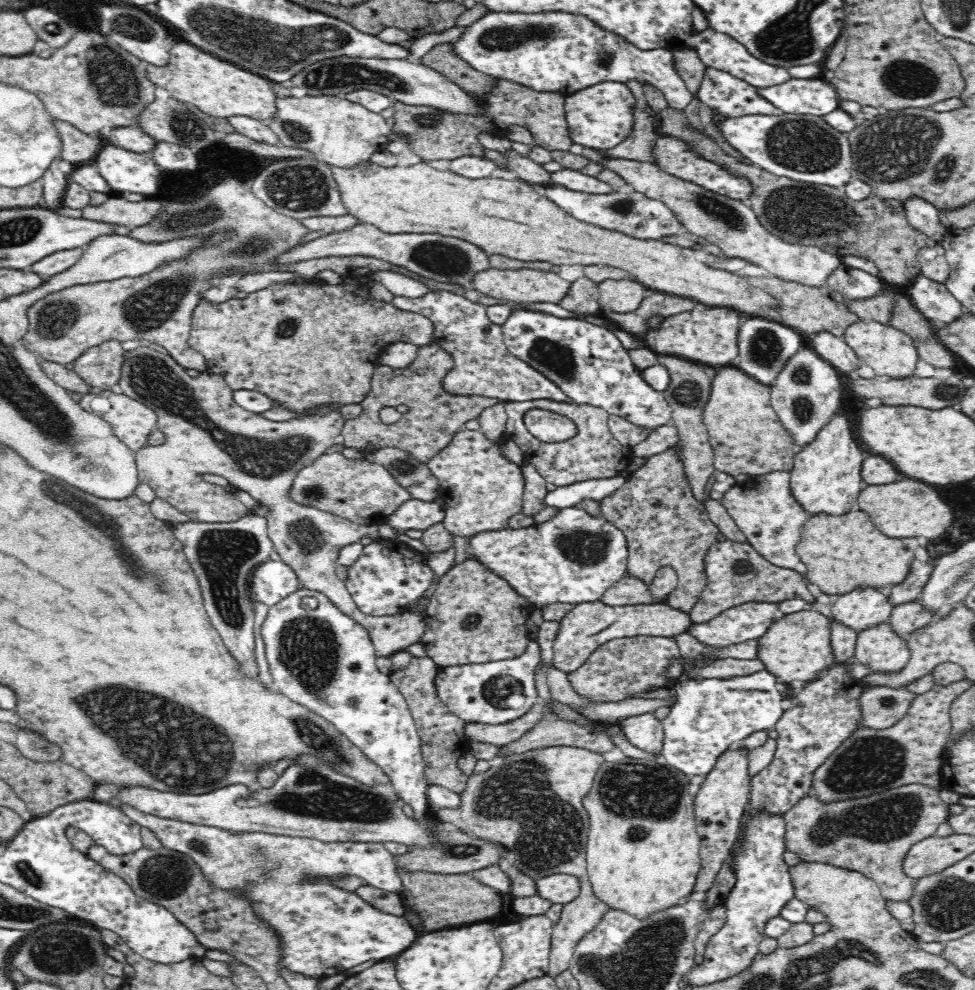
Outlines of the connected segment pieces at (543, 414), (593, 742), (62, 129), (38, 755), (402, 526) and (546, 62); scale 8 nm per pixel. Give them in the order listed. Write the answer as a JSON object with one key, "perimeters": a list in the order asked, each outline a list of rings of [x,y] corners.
{"perimeters":[[[[530,410],[524,417],[524,424],[531,435],[547,443],[562,442],[577,433],[570,418],[546,410]]],[[[540,662],[536,666],[535,679],[538,682],[537,693],[539,700],[543,703],[545,710],[539,715],[538,721],[531,727],[531,729],[522,735],[522,738],[514,740],[506,747],[502,747],[499,750],[498,756],[512,756],[512,754],[524,754],[524,752],[530,752],[530,750],[538,750],[538,748],[548,748],[548,746],[572,746],[574,748],[582,748],[597,754],[610,752],[615,749],[614,742],[610,739],[610,736],[601,728],[594,729],[592,726],[583,726],[576,724],[572,720],[564,720],[559,718],[555,713],[552,713],[552,704],[554,699],[548,694],[549,689],[543,681],[546,679],[546,672],[550,670],[552,664],[543,664]]],[[[53,119],[53,125],[62,139],[60,159],[68,161],[74,167],[92,162],[106,143],[103,137],[85,134],[74,129],[70,123]]],[[[27,725],[15,727],[16,742],[13,746],[20,751],[22,756],[34,762],[66,761],[62,748],[58,744],[49,742],[44,735],[37,733]]],[[[410,498],[403,502],[390,516],[386,523],[398,533],[406,534],[408,529],[418,529],[423,532],[436,524],[443,522],[445,517],[444,505],[434,502],[424,502]]],[[[488,11],[469,27],[451,45],[453,53],[466,61],[472,68],[487,74],[488,77],[514,81],[519,85],[537,91],[552,91],[567,97],[577,90],[599,82],[636,81],[642,85],[654,85],[668,101],[668,106],[684,110],[690,103],[688,87],[675,69],[672,51],[668,49],[642,50],[635,47],[620,34],[602,29],[592,19],[566,11],[546,11],[541,13],[522,13],[518,11]]]]}

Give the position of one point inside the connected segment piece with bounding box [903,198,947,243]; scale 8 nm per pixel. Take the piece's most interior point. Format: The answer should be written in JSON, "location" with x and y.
{"location":[922,215]}

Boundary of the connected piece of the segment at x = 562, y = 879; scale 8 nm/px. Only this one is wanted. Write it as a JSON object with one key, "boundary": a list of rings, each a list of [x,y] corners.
{"boundary":[[[552,874],[538,879],[537,896],[549,900],[551,904],[563,904],[572,902],[580,894],[580,881],[571,874]]]}

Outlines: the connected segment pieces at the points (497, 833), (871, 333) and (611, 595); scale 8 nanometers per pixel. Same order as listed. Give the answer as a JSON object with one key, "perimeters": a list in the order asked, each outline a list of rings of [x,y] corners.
{"perimeters":[[[[469,752],[457,761],[457,766],[460,767],[460,770],[468,776],[466,786],[459,794],[461,798],[460,806],[458,808],[441,808],[438,811],[438,818],[443,820],[443,822],[451,822],[452,824],[455,824],[460,828],[460,830],[468,832],[474,837],[478,837],[480,839],[488,838],[488,840],[496,842],[497,844],[503,846],[504,849],[512,852],[512,850],[516,848],[518,840],[520,840],[522,828],[520,828],[520,824],[518,824],[516,820],[512,820],[512,818],[490,818],[490,816],[484,816],[484,814],[480,814],[480,812],[478,812],[478,808],[476,808],[476,800],[480,798],[482,782],[484,782],[486,778],[490,778],[490,772],[492,772],[492,774],[496,774],[496,772],[494,772],[494,770],[487,770],[486,772],[478,774],[473,773],[474,768],[476,768],[476,761],[477,759]]],[[[860,319],[847,326],[842,337],[856,353],[862,364],[872,367],[876,375],[884,376],[886,374],[893,379],[905,379],[913,375],[919,354],[914,346],[913,338],[909,334],[892,325]]],[[[632,575],[622,577],[600,597],[600,602],[608,606],[628,606],[656,603],[644,581]]]]}

